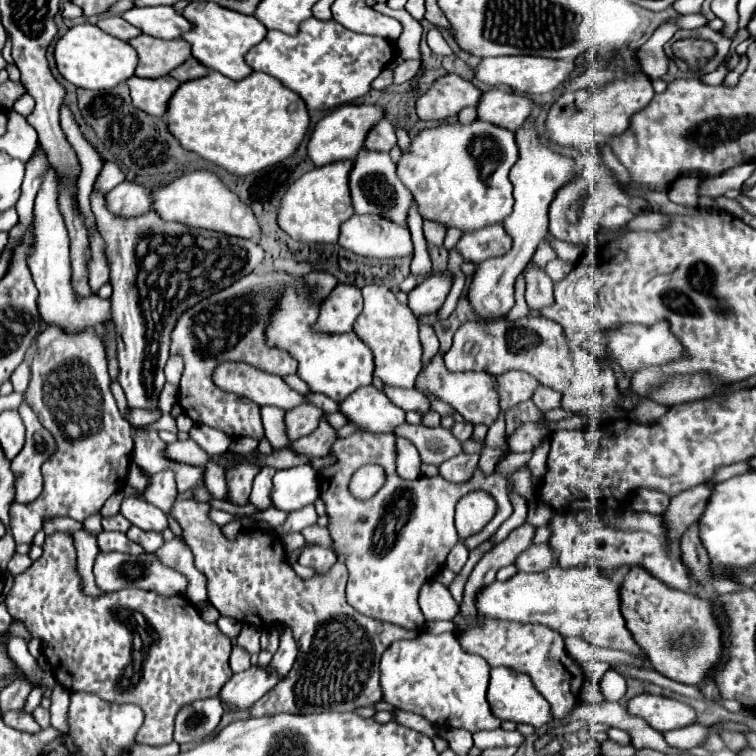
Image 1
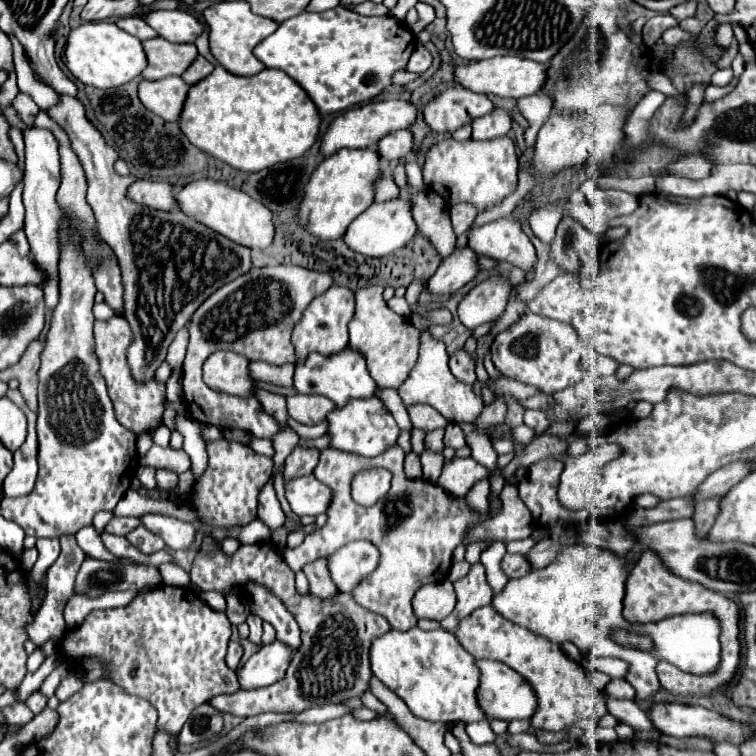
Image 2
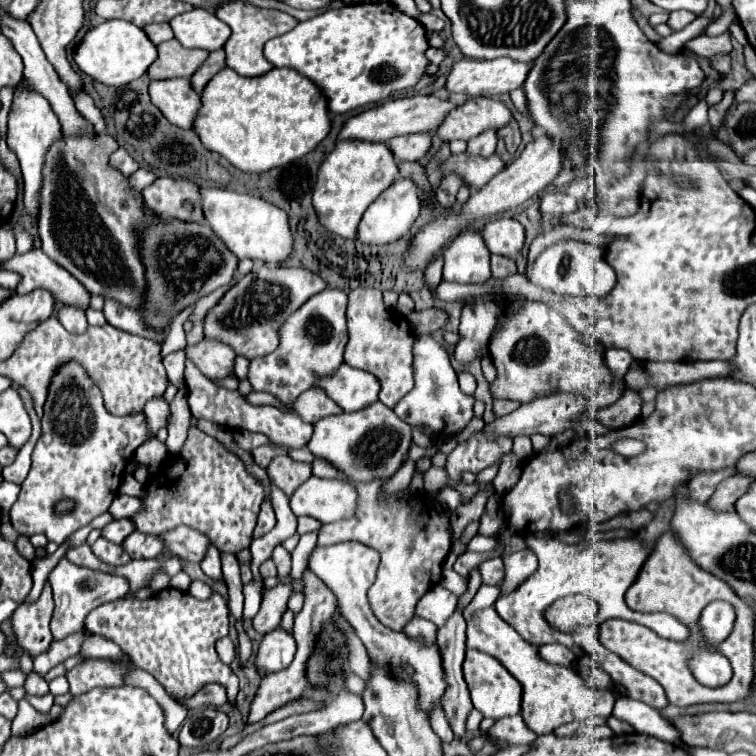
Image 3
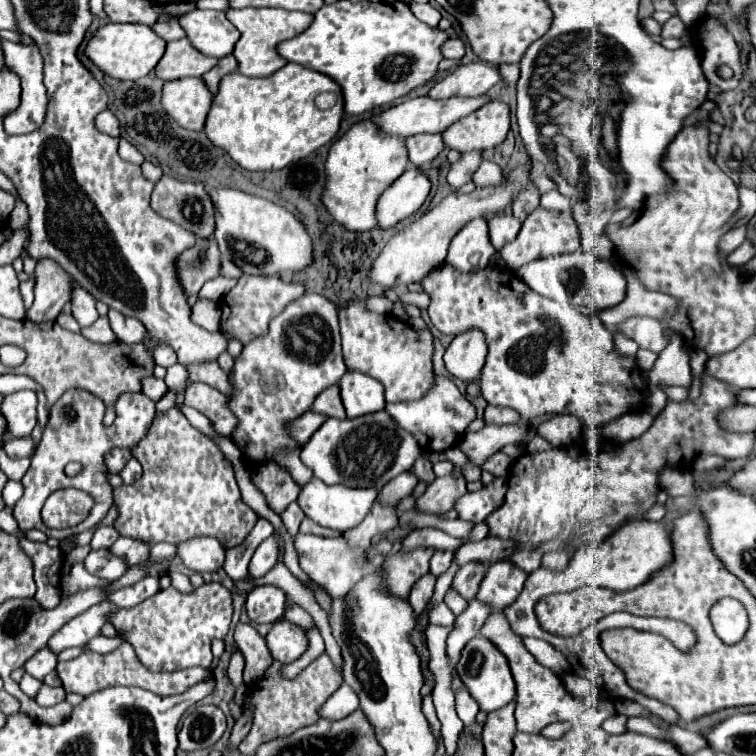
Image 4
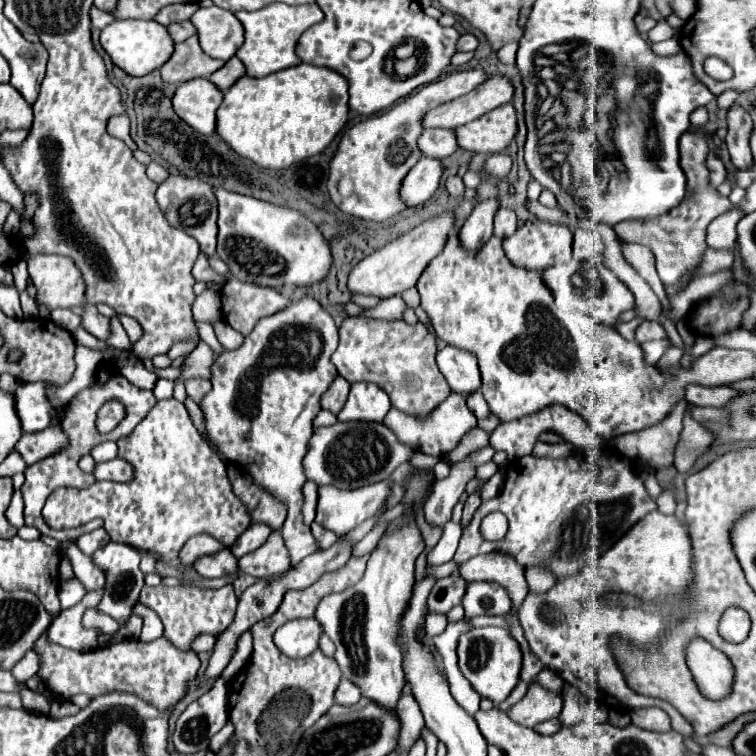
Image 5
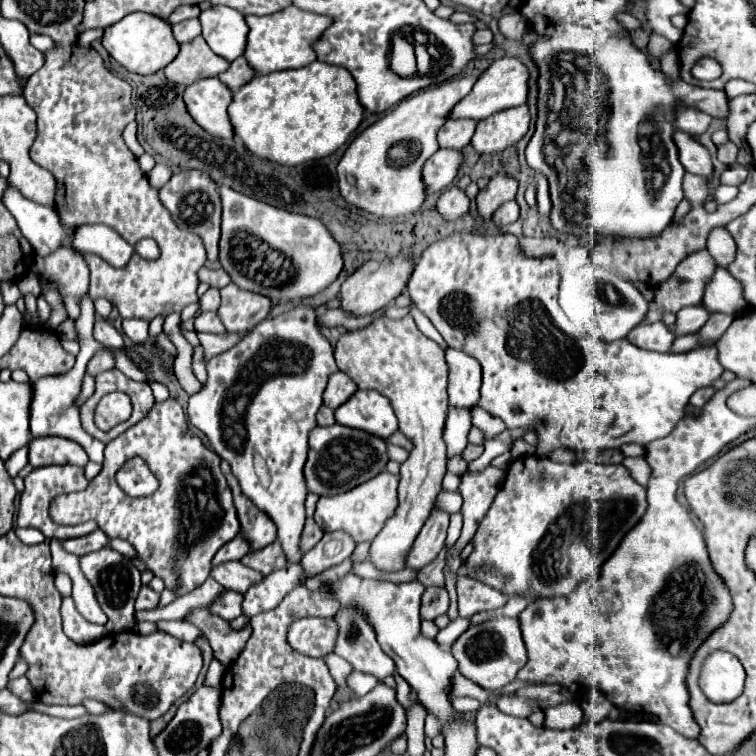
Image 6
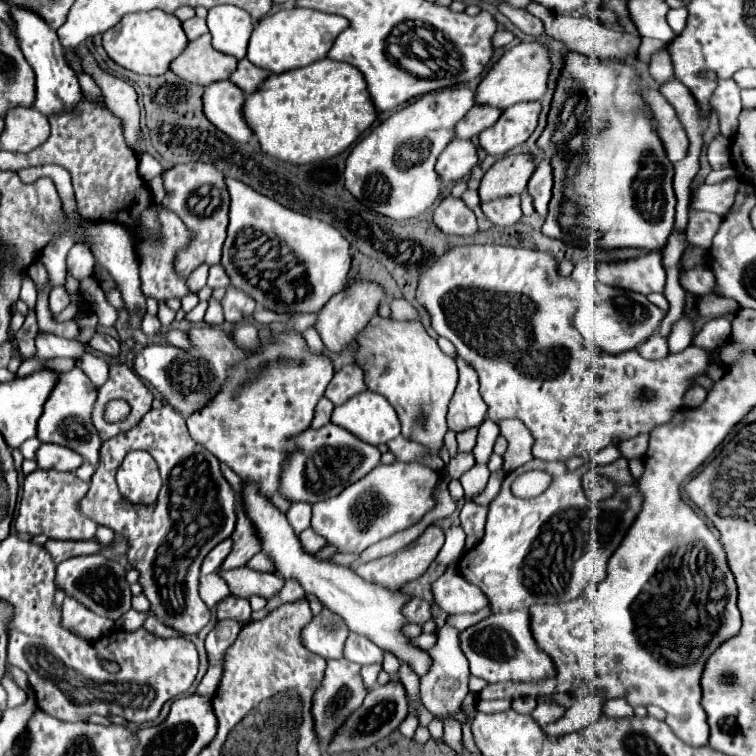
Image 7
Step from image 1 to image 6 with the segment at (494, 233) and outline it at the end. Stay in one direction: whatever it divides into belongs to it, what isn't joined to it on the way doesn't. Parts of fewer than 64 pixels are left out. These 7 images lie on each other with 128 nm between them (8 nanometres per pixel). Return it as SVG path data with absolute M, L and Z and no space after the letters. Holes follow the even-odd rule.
M512 200L512 202L504 202L504 204L492 214L492 222L494 222L496 226L504 226L504 224L516 222L518 216L520 216L520 208L518 208L516 200Z

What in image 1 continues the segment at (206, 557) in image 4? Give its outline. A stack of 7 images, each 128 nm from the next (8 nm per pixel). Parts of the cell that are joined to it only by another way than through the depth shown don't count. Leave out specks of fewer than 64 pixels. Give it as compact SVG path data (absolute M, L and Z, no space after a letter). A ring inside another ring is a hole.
M124 498L120 514L124 514L134 526L142 530L154 530L154 532L164 532L170 528L168 516L154 504L138 498Z

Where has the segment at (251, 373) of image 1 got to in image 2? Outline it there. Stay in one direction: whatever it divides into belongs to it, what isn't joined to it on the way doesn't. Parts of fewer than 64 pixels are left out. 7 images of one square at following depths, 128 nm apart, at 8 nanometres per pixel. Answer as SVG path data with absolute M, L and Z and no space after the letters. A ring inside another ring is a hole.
M218 350L204 362L204 382L220 392L252 396L254 380L248 374L248 360L236 352Z

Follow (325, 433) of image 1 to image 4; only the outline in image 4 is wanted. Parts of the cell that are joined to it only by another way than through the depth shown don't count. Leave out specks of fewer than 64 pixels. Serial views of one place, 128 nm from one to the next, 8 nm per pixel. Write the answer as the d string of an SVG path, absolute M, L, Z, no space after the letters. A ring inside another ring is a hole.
M260 464L250 474L256 488L266 496L266 504L276 514L282 514L290 502L298 498L298 484L288 472L280 472L276 464Z

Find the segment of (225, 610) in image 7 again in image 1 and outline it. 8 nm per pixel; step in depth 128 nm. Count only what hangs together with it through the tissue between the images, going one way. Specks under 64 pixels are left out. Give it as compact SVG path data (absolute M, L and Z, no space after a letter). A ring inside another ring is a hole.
M68 534L46 538L44 554L32 566L14 576L14 586L6 596L6 606L12 618L24 622L34 638L42 640L42 652L48 658L56 680L70 692L96 692L108 702L138 704L146 720L136 734L136 742L162 746L172 742L174 718L186 704L204 698L216 698L220 688L230 680L232 670L228 656L232 650L230 638L222 634L218 624L206 622L200 610L186 596L160 596L156 592L126 588L100 598L82 594L82 578L76 570L76 548Z

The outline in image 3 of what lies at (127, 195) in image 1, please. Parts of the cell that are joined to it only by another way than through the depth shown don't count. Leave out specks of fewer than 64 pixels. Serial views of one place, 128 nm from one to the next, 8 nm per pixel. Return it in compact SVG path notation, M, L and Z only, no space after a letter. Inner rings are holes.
M162 176L154 184L144 188L142 196L146 206L158 216L176 218L182 222L204 222L200 204L202 196L196 182Z

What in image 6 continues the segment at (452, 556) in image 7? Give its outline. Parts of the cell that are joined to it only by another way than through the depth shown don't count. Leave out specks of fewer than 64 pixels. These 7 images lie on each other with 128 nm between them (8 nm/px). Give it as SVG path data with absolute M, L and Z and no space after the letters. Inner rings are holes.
M460 514L450 516L450 534L448 534L446 546L452 546L452 544L458 540L458 536L460 536L460 528L462 528L462 516L460 516Z

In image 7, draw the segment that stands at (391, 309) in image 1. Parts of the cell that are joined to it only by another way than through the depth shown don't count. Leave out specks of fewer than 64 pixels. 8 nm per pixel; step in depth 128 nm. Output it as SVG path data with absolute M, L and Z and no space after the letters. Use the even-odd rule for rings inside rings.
M374 316L358 336L356 364L362 364L368 390L382 394L402 422L402 434L440 452L446 426L448 402L458 384L456 362L446 356L438 342L428 336L420 322L394 322ZM356 632L348 634L346 648L344 648L344 658L356 664L382 664L382 650L370 642L366 636L360 636Z

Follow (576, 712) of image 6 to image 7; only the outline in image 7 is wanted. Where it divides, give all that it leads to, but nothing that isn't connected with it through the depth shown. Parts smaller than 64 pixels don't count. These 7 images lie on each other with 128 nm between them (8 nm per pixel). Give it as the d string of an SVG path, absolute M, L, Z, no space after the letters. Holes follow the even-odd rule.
M538 704L530 716L540 724L540 726L546 726L548 722L554 722L560 718L560 706L556 704Z

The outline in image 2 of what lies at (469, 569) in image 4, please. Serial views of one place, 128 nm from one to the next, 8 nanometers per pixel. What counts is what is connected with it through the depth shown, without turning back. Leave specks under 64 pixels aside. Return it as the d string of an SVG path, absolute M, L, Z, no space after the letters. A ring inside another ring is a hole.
M506 554L500 562L502 572L512 580L512 578L520 578L524 574L528 574L532 568L528 568L528 564L524 564L524 556L522 554Z

